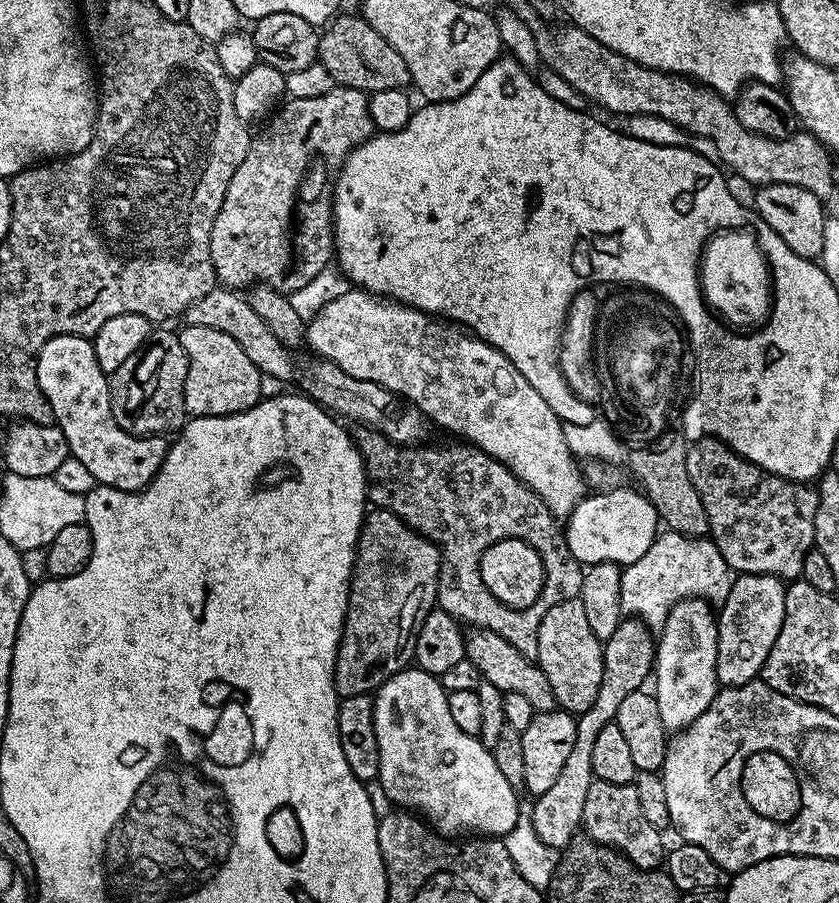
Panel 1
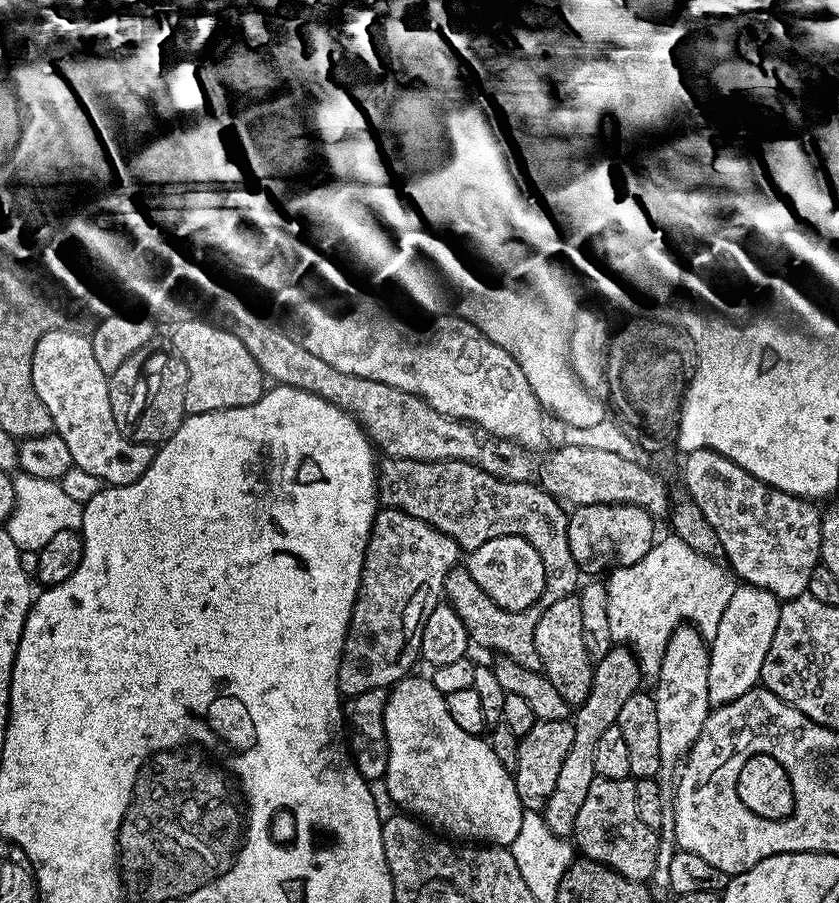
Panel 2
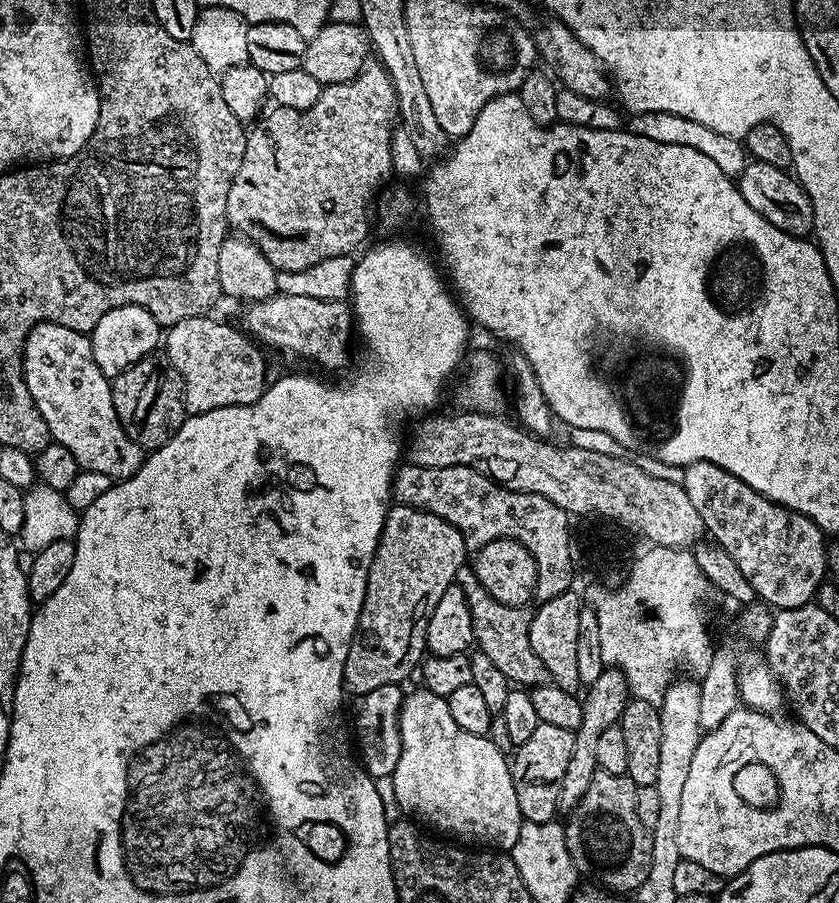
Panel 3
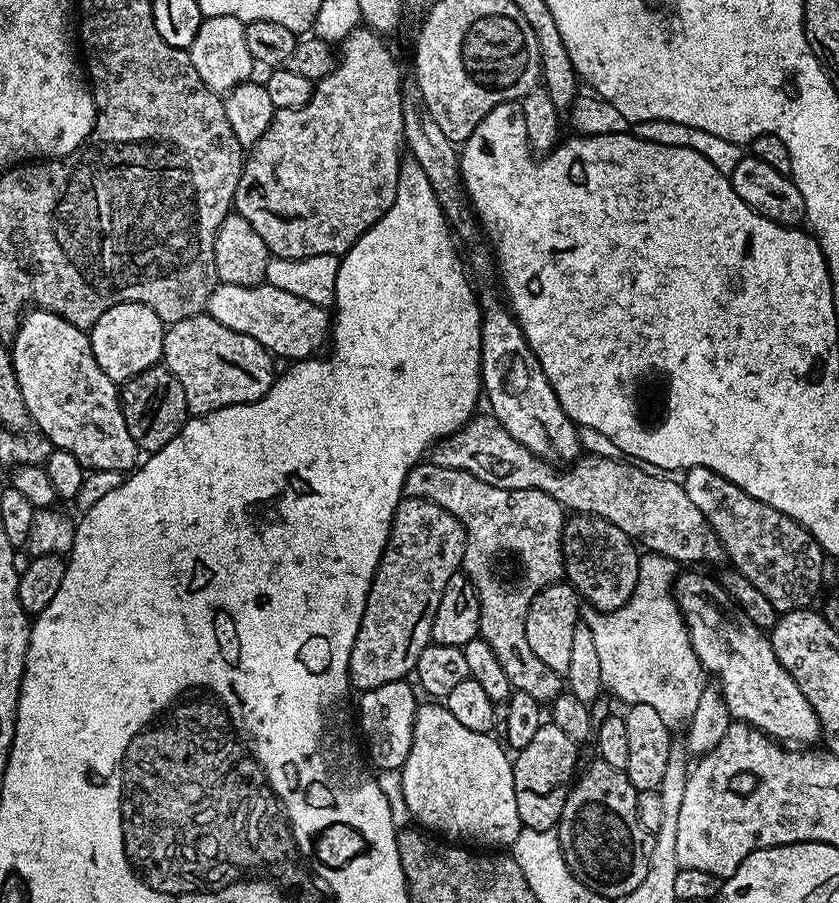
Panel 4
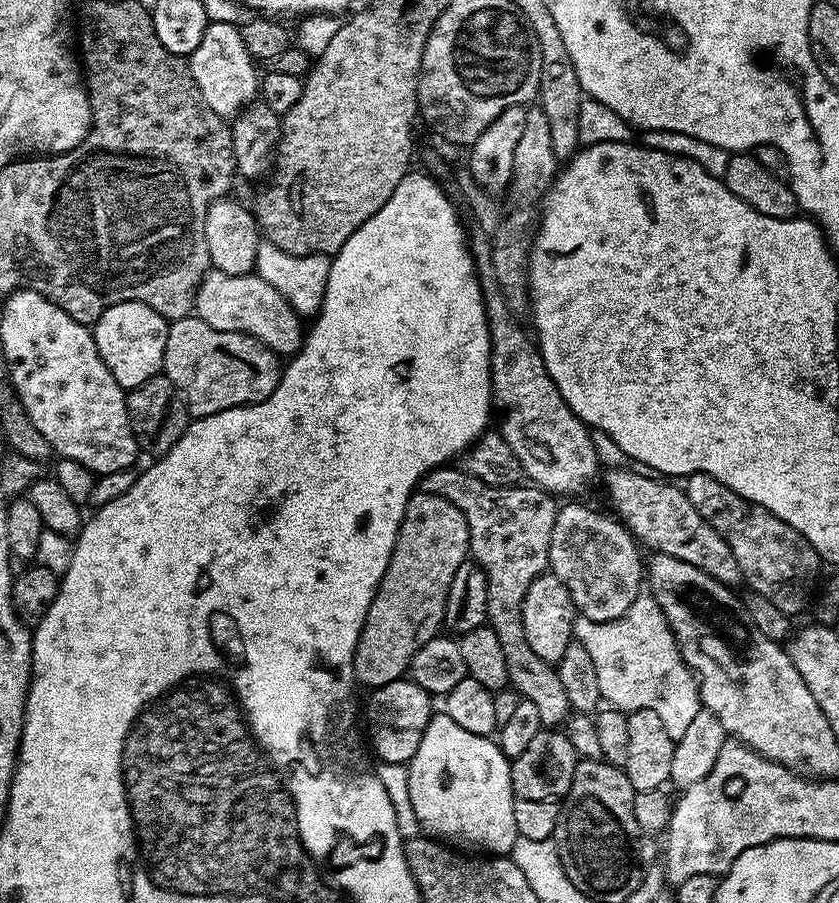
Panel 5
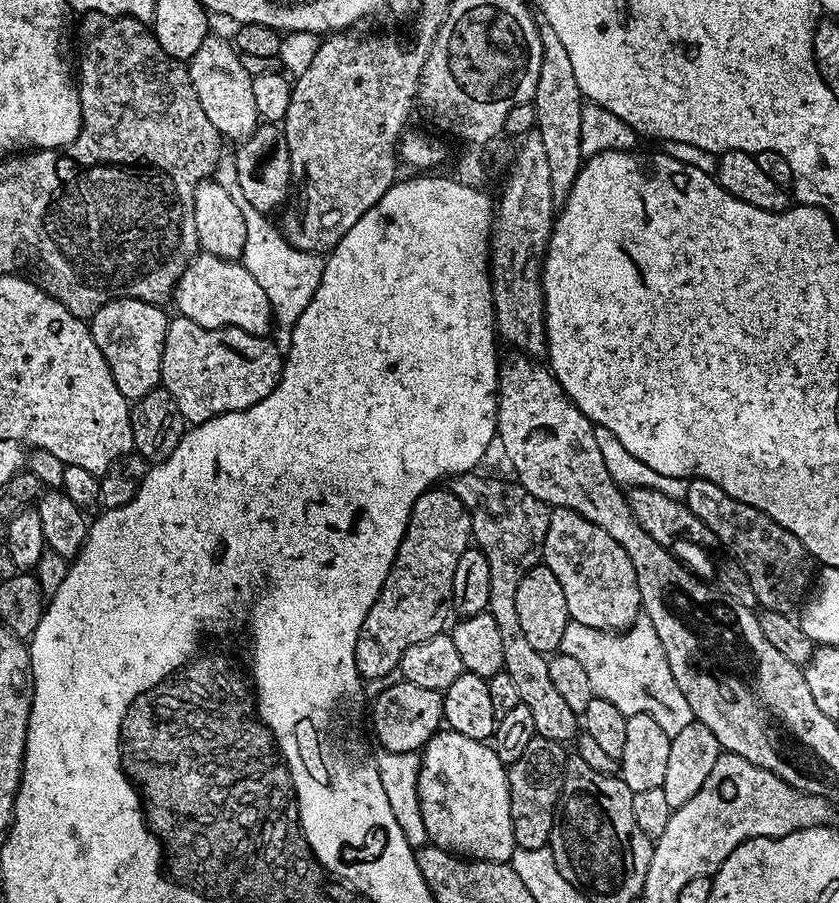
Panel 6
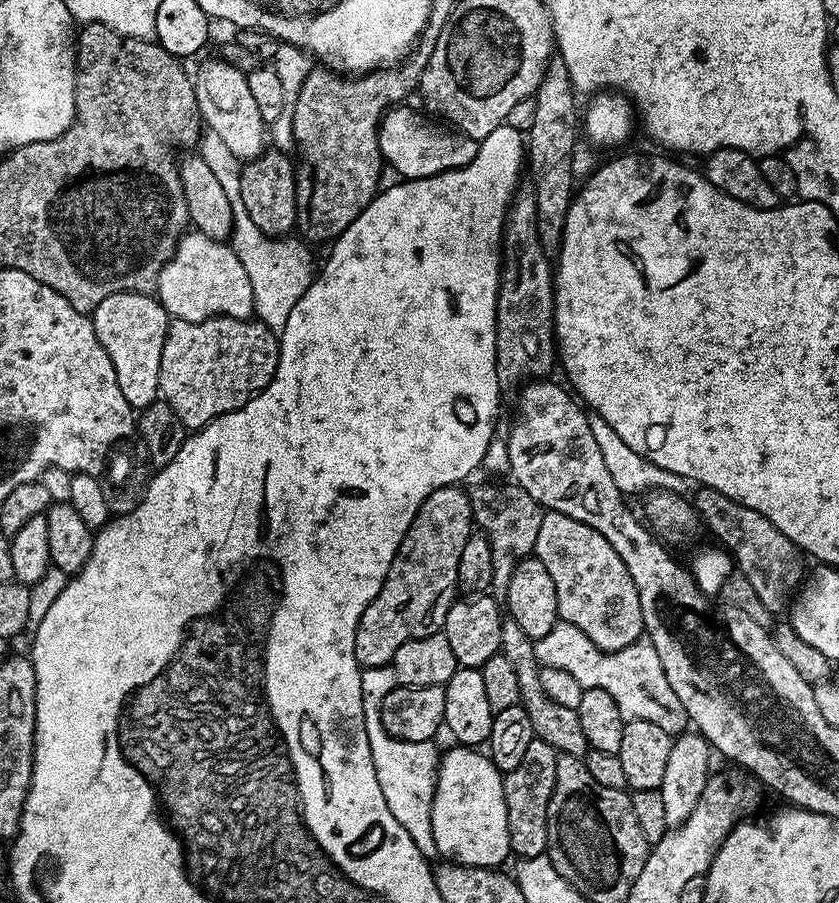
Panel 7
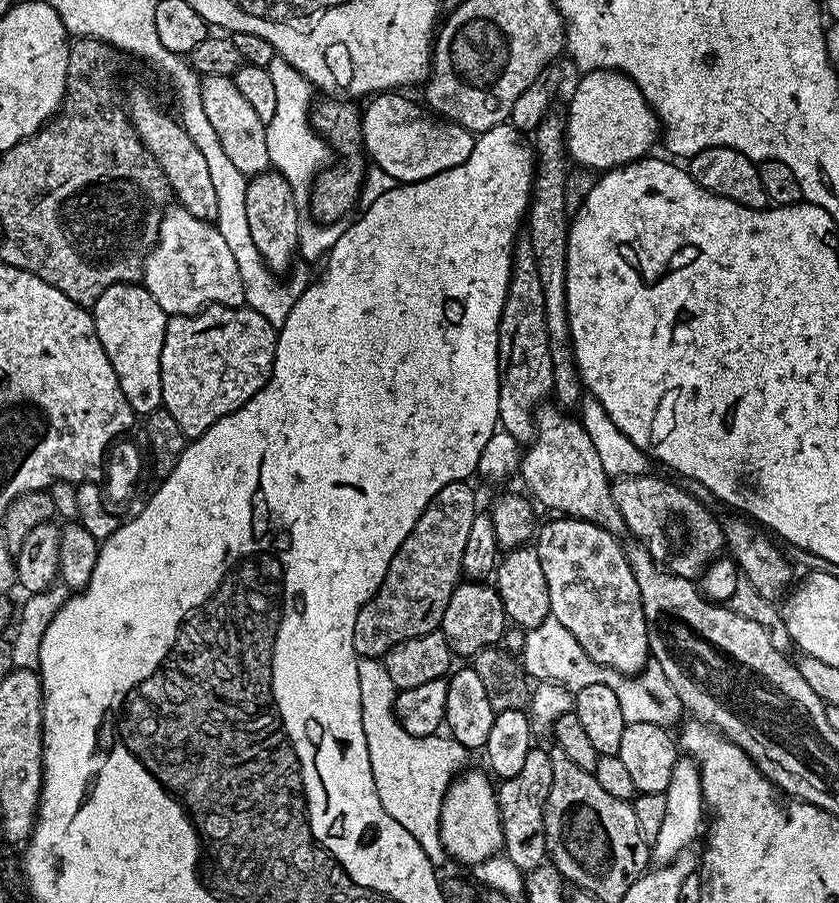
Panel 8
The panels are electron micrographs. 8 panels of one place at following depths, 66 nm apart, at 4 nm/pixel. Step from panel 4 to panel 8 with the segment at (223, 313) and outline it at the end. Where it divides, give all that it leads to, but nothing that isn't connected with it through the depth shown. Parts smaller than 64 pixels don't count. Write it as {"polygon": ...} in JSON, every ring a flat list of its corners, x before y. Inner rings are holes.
{"polygon":[[179,206,169,207,164,213,156,247,144,263,142,284,169,317,193,316,212,304,231,308,244,304,242,274,238,274,238,262,234,262,226,238,215,223,199,220]]}

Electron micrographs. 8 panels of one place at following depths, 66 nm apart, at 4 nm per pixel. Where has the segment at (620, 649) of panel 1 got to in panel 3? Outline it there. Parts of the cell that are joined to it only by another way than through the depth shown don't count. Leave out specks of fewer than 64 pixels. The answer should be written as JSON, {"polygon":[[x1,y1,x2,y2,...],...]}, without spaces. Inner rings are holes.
{"polygon":[[605,667,604,672,598,674,598,679,587,685,582,696,582,726,578,726,578,730,575,732,574,754,570,754,570,763,566,765,566,774,562,774,562,782,558,786,561,809,576,808,582,794,586,794,590,781,598,771,598,757,595,756,594,749,598,747,598,741,602,738,602,730,619,724,620,715,628,705,629,699,628,683,617,668]]}

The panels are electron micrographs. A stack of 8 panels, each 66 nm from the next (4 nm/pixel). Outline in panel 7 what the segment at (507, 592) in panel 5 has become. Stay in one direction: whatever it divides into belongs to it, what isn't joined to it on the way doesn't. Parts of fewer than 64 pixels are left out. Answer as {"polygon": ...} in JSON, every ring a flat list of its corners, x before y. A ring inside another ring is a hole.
{"polygon":[[507,482,508,484,484,484,481,488,471,489,470,499,472,502,472,518,475,527,483,535,487,536,490,542,490,554,494,554,494,574,492,575,491,587,497,593,504,594,508,591,508,583,518,566,518,562,529,559,535,553,538,542,538,530,542,526,542,518,545,509,541,508,538,501,530,498,526,490,522,490,519,484],[511,618,505,619,502,626,500,651,506,658,506,662,510,662,510,666,514,666,514,674,518,674,520,704,530,718,533,737,554,746,554,750,558,754,584,757,589,746,586,742,586,734,582,731,582,722,578,722,576,709,570,706,558,706,558,702,554,702,548,697,546,690,542,690,541,665,536,659,535,643,524,633,522,626,518,626,518,622,514,622]]}

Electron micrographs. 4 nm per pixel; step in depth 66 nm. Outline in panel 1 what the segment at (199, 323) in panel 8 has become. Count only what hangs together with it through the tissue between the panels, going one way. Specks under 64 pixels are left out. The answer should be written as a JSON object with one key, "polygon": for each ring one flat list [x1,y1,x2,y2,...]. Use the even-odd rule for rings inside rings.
{"polygon":[[188,326,179,333,188,359,188,373,184,383,184,410,189,417,229,416,242,410,250,410,260,403,259,380,262,375,246,358,242,346,222,334,222,330,210,330,202,326]]}

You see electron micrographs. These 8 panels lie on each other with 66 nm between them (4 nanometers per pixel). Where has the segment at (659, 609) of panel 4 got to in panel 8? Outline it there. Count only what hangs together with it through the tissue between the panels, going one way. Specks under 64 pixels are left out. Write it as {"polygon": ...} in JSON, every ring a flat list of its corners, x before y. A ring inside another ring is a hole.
{"polygon":[[551,618,524,632,522,663,524,671,536,682,549,680,555,684,562,684,569,690,591,684,610,686,610,690,618,694,618,706,622,706,622,718,625,724,650,722,672,726,672,723,679,718,680,712,682,713,678,694,674,694,674,690,668,685,666,674,662,674,662,670,655,662,649,663,635,674,621,674,615,668,606,668,584,653,582,646,578,646,574,634,570,634,570,630,562,626,562,622]]}

